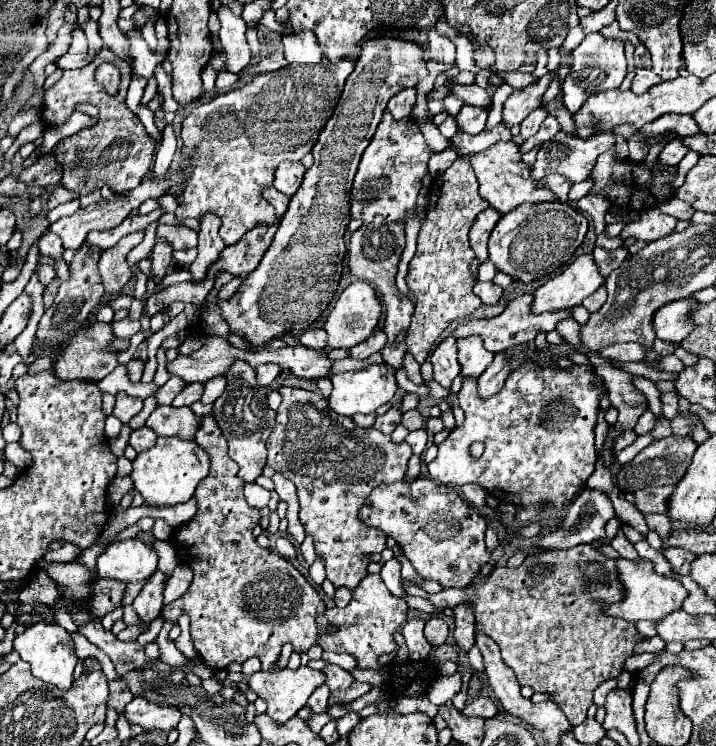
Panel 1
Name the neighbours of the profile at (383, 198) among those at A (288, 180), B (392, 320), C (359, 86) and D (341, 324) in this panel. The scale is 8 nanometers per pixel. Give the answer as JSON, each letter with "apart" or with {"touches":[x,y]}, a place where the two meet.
{"A":"apart","B":{"touches":[384,219]},"C":{"touches":[359,163]},"D":"apart"}

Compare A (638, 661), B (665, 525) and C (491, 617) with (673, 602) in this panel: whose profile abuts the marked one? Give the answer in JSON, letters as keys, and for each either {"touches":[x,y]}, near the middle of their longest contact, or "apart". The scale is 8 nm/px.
{"A":"apart","B":"apart","C":{"touches":[620,600]}}

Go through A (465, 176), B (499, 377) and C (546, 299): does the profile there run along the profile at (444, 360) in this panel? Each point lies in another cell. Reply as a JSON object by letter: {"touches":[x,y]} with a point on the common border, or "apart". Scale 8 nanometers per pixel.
{"A":{"touches":[432,352]},"B":"apart","C":"apart"}

